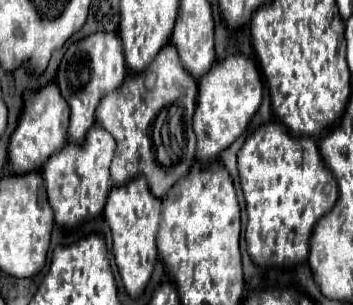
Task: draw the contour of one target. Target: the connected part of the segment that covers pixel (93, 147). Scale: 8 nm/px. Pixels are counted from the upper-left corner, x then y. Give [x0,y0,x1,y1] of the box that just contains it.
[43,125,115,227]

